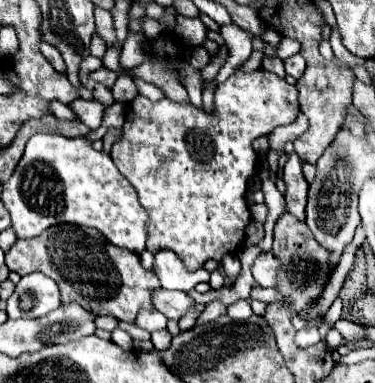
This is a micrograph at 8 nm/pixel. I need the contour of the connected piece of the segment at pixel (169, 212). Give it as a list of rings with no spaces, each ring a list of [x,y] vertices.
[[[237,67],[227,81],[217,85],[213,111],[199,109],[193,103],[177,103],[167,97],[151,101],[145,95],[137,95],[125,109],[125,123],[121,127],[121,137],[113,143],[111,159],[131,181],[141,207],[149,215],[147,251],[157,253],[169,249],[183,261],[187,271],[201,269],[207,259],[221,261],[225,253],[235,251],[243,243],[245,227],[251,221],[245,195],[257,169],[253,141],[261,135],[269,135],[279,125],[293,123],[297,111],[295,85],[289,85],[283,77],[265,69],[247,73]]]

